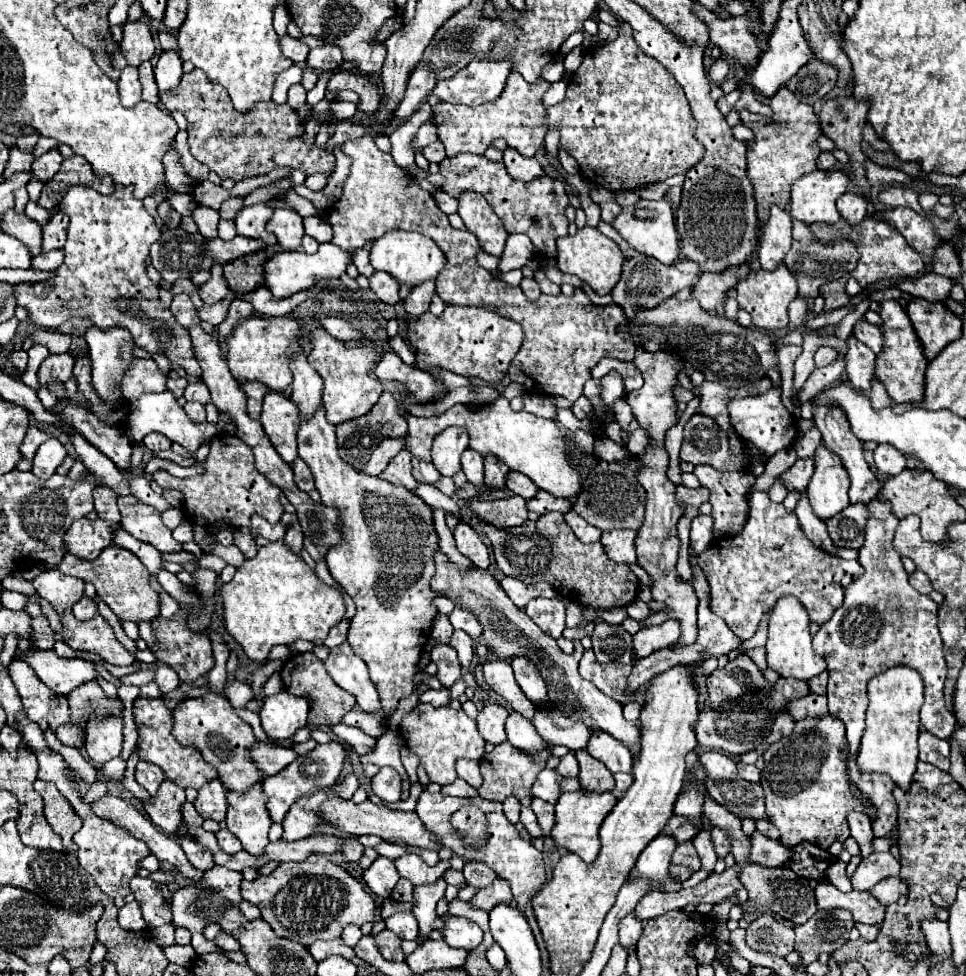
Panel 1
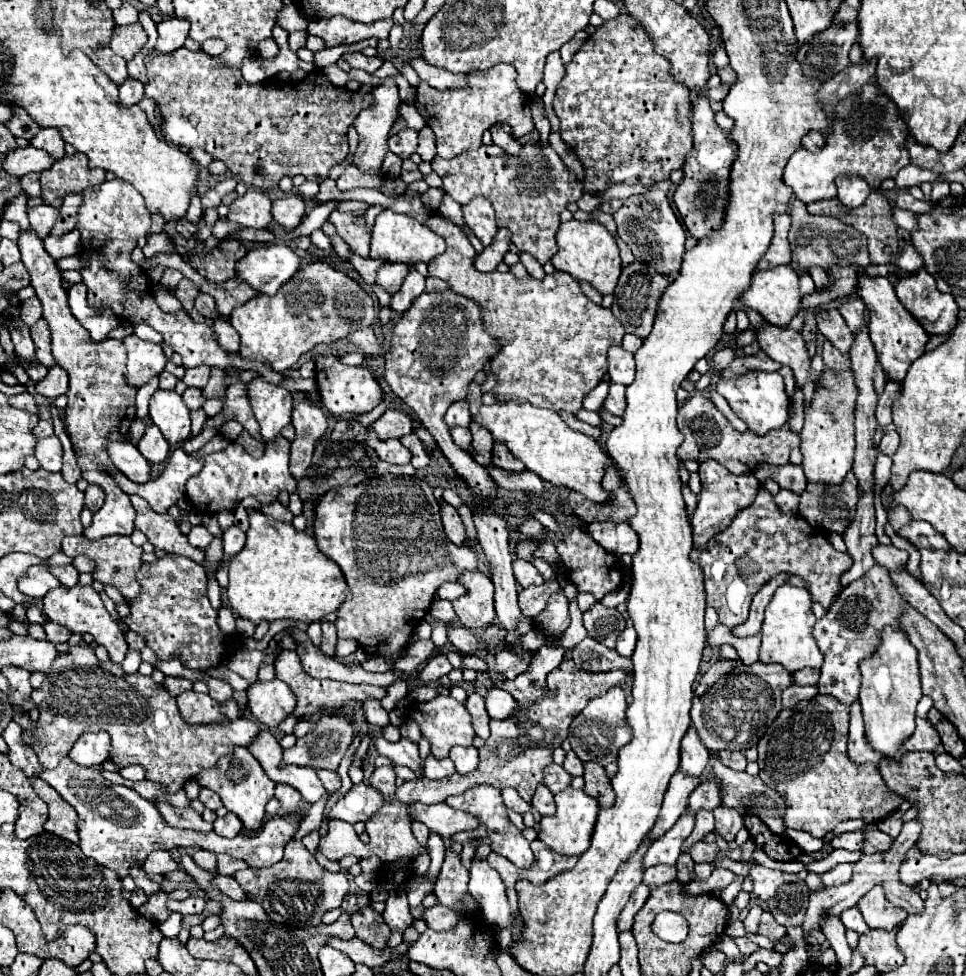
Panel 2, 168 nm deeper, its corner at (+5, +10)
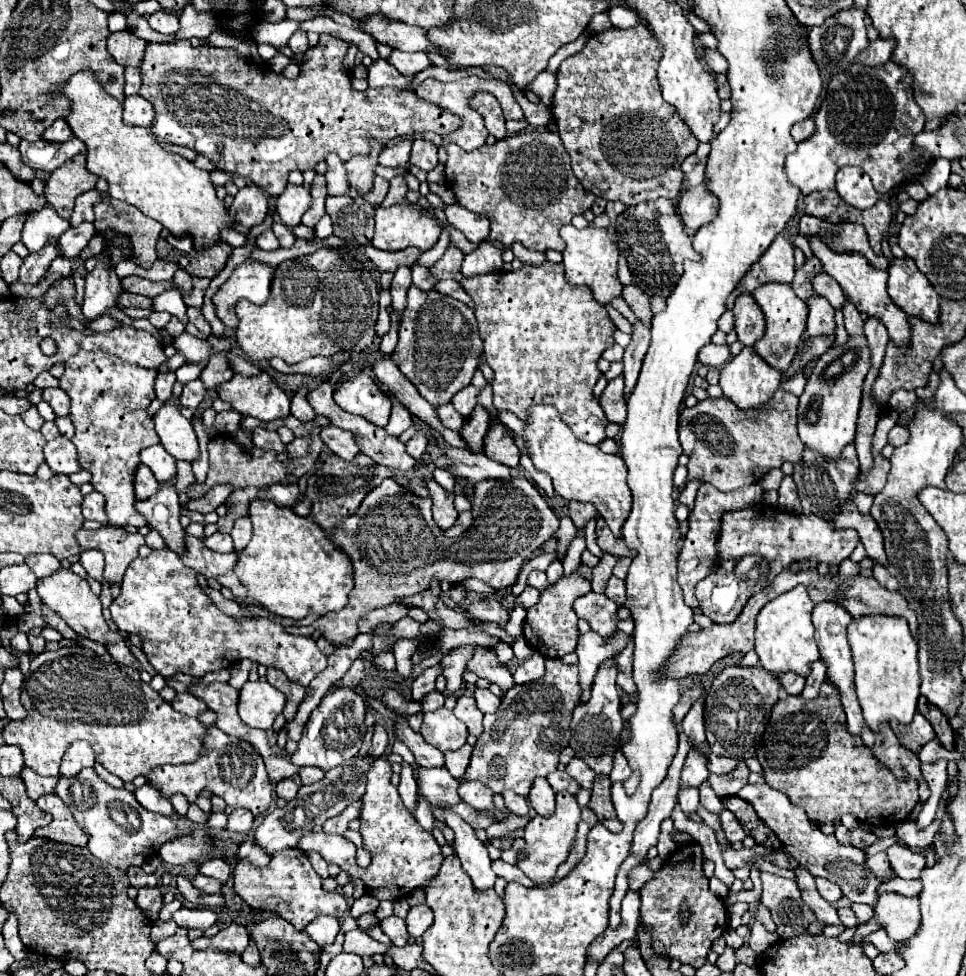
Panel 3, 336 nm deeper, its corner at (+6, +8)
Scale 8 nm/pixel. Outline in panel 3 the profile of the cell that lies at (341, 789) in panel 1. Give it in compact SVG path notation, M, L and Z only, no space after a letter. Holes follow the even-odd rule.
M301 768L299 770L299 778L301 778L301 784L313 784L317 780L321 780L325 776L325 772L321 768Z

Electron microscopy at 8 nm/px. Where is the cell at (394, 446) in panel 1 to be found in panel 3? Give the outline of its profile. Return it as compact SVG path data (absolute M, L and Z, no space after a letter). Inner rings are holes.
M397 404L397 406L393 406L393 410L391 410L389 424L385 426L385 430L387 430L391 436L401 436L411 424L413 424L413 420L411 420L409 410L407 410L405 406Z

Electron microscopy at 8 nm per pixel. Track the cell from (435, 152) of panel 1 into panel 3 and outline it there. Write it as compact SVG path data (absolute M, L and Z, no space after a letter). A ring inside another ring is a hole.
M417 138L413 142L413 150L411 150L411 158L409 158L409 164L429 172L433 170L439 162L437 162L437 146L433 142L427 142L423 138Z

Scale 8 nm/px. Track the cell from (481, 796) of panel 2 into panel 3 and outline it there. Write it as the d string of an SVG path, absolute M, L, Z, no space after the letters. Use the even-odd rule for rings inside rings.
M463 782L459 786L459 796L463 802L467 802L471 808L475 808L477 812L487 812L491 814L491 810L495 808L493 804L493 792L481 784L481 782Z

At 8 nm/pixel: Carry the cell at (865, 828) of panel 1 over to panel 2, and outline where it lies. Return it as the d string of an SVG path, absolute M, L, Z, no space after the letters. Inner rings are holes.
M870 824L868 826L868 832L866 832L866 844L864 844L864 854L874 854L874 852L886 852L890 850L894 838L890 838L888 834L880 832L876 828L876 824Z

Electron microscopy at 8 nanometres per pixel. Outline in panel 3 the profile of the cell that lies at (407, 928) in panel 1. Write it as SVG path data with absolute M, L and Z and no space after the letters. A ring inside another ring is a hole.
M389 916L385 920L381 920L381 930L391 938L391 942L395 946L405 946L407 944L407 928L405 928L405 920L399 918L399 916Z

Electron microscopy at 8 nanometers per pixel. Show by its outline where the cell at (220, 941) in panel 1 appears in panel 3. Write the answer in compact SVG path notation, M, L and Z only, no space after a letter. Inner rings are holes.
M181 908L173 914L173 922L181 928L199 928L199 930L207 930L215 924L217 920L217 912L209 910L209 908Z

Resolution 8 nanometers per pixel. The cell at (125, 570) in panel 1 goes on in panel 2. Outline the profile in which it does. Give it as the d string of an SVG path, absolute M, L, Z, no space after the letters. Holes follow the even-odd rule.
M82 534L80 536L66 536L62 540L62 552L72 556L72 558L76 558L80 554L86 554L88 558L92 558L98 564L96 572L92 572L92 576L96 580L100 580L102 584L116 586L126 600L132 600L132 598L138 596L140 586L138 586L134 574L138 570L138 564L142 564L142 560L140 560L142 558L142 548L134 546L128 536L106 536L106 538L100 538L100 540L88 540Z

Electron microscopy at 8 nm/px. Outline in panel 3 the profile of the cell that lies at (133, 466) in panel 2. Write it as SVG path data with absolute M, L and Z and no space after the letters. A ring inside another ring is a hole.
M145 464L137 466L135 482L133 484L135 484L135 496L137 496L137 500L145 500L145 498L153 496L159 490L159 482L155 480L153 472Z

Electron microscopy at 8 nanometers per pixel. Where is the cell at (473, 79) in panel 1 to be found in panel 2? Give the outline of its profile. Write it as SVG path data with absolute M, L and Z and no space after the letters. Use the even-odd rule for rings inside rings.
M416 56L410 62L410 66L416 70L420 80L428 82L432 88L438 88L438 90L444 90L444 88L450 88L450 86L464 86L466 84L466 74L452 74L452 72L448 72L444 68L432 66L422 56Z

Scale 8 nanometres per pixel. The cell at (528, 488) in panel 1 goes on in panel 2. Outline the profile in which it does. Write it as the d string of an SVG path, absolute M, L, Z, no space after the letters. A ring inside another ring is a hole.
M494 442L492 448L492 464L502 468L502 470L512 470L512 472L522 472L522 468L526 468L510 450L508 446L504 446L502 442Z

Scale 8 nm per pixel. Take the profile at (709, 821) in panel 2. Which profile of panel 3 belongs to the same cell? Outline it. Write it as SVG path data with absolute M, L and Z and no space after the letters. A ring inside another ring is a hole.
M703 782L699 786L699 792L701 792L701 806L703 808L707 808L709 812L715 812L715 814L719 814L723 810L723 802L711 792L711 788L709 788L707 782Z

